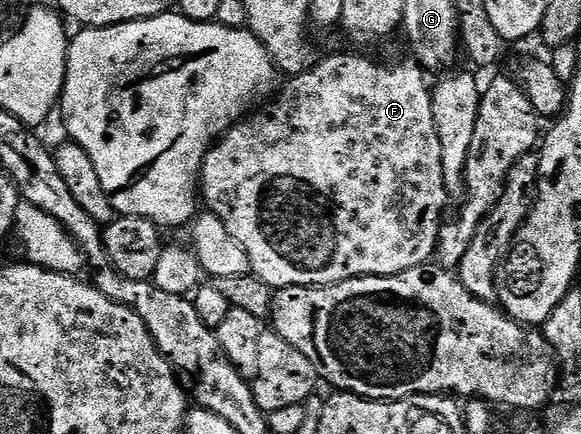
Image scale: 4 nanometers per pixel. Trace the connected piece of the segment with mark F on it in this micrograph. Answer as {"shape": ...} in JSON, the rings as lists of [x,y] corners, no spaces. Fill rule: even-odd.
{"shape":[[[332,56],[329,60],[313,63],[300,76],[293,76],[287,82],[284,93],[273,104],[265,106],[261,112],[253,111],[247,118],[233,123],[224,135],[208,149],[204,168],[200,172],[199,183],[207,211],[219,218],[242,242],[242,250],[252,263],[252,272],[273,290],[290,288],[293,284],[315,286],[337,284],[352,276],[397,276],[411,268],[427,264],[437,255],[440,225],[444,206],[448,202],[448,188],[442,166],[442,143],[439,130],[435,126],[432,109],[430,84],[424,81],[425,69],[415,62],[409,64],[375,64],[364,56]]]}

